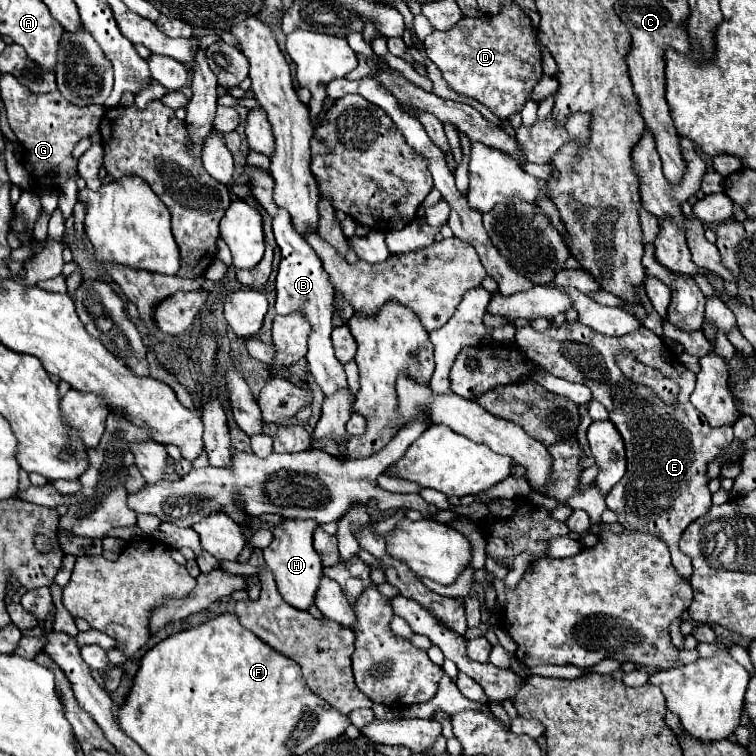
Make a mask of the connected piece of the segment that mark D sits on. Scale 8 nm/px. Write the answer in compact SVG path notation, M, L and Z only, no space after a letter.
M515 3L503 5L497 15L463 17L449 31L433 31L425 39L425 51L453 91L477 99L501 119L519 113L543 77L535 27Z

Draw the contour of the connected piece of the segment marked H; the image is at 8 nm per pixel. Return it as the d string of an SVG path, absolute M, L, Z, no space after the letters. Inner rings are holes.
M281 519L273 529L273 541L267 549L263 549L265 563L273 571L277 589L283 595L283 599L293 605L295 609L307 609L315 601L315 591L319 585L319 579L323 575L321 559L317 557L313 549L313 533L319 525L311 519Z

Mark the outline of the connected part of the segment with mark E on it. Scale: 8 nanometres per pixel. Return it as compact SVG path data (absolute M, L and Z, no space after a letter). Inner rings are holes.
M563 321L561 325L551 323L551 327L543 333L523 327L517 329L515 337L529 361L547 369L555 377L587 385L593 399L605 405L609 419L621 433L627 449L627 473L605 497L607 507L617 513L619 523L625 529L651 533L663 539L669 547L675 571L683 579L689 579L691 559L679 551L677 543L685 527L709 511L711 493L707 487L707 465L733 441L733 429L729 425L713 429L705 415L689 403L689 395L695 387L695 373L691 373L647 327L639 327L623 337L609 337L591 331L579 321ZM621 351L629 351L637 361L673 379L679 385L677 403L669 405L645 385L629 383L615 361Z

